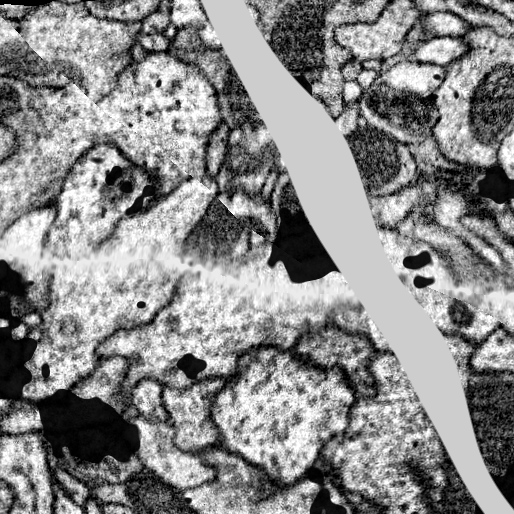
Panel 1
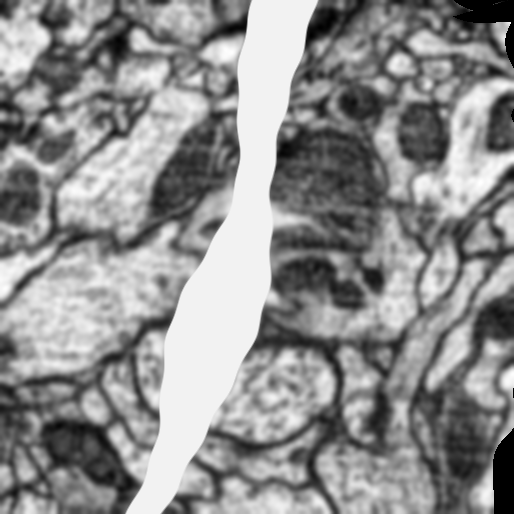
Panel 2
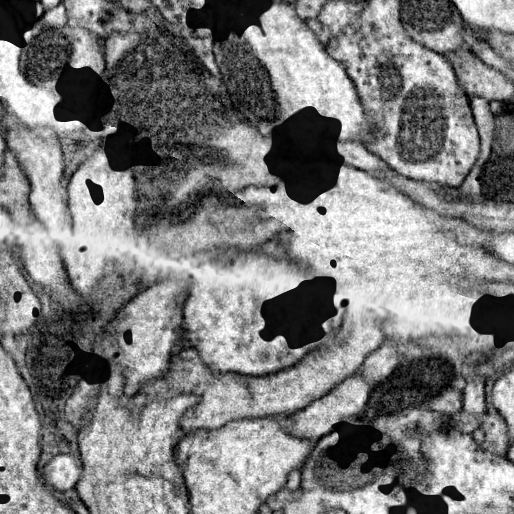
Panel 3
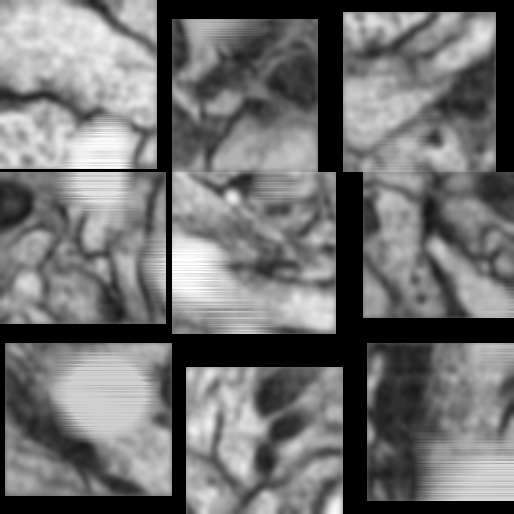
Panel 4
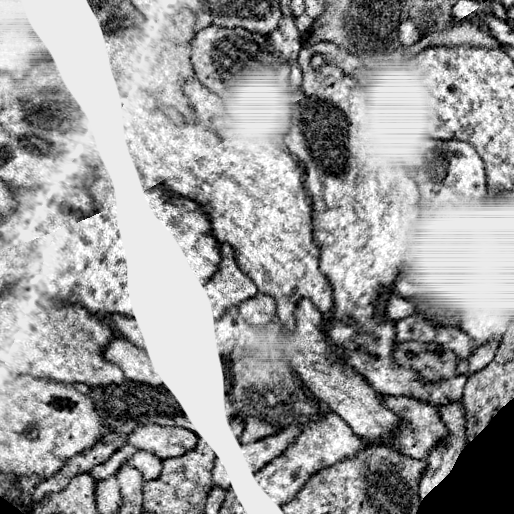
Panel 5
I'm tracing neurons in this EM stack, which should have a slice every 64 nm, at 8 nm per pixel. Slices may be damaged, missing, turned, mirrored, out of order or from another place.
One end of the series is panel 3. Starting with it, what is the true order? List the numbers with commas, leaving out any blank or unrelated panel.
3, 2, 4, 5, 1

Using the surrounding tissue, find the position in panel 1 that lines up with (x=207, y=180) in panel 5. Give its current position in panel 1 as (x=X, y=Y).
(x=268, y=315)

